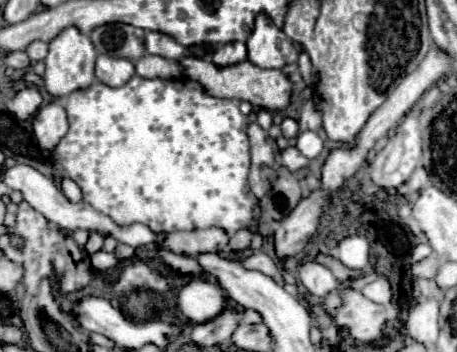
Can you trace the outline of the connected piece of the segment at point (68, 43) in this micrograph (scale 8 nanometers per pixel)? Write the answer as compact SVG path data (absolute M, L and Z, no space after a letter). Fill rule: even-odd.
M67 27L65 31L61 31L51 43L49 43L49 53L45 57L45 89L49 95L53 97L65 97L77 89L89 89L89 85L95 83L95 75L93 75L93 67L95 67L95 57L97 51L93 49L93 43L89 41L89 37L81 35L75 27Z

